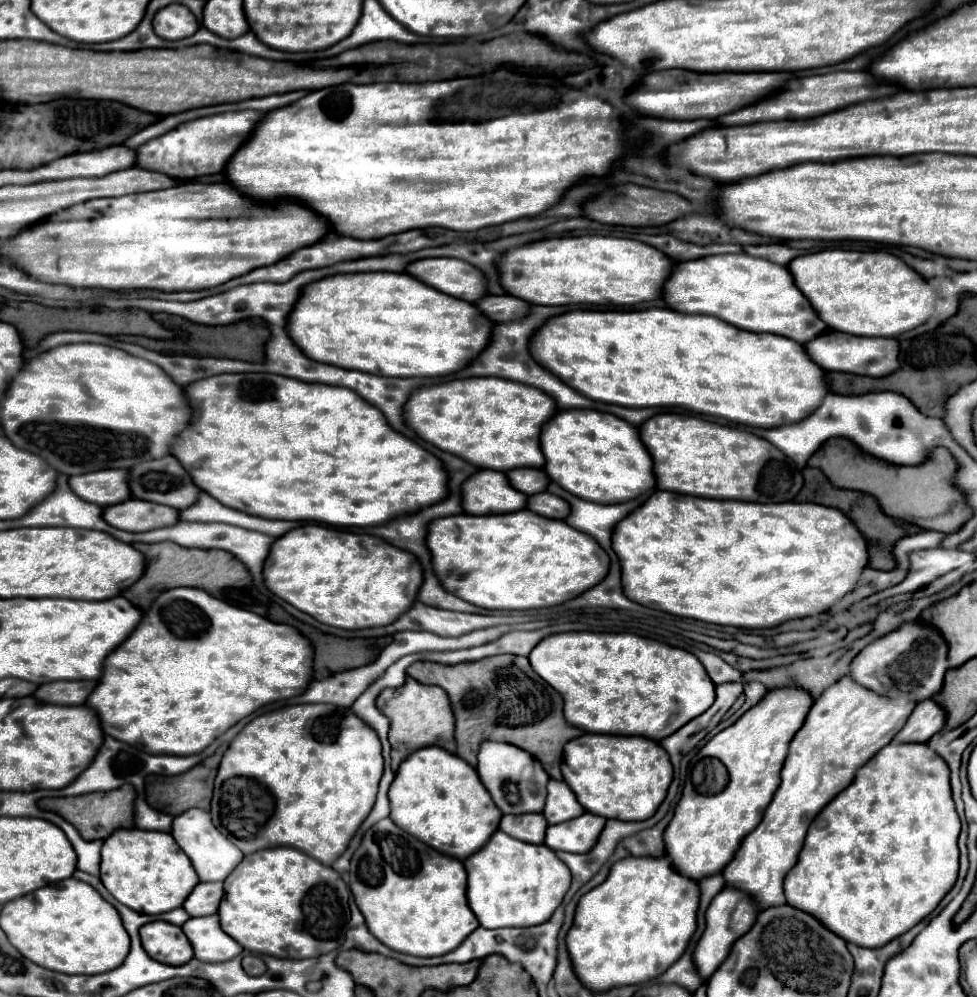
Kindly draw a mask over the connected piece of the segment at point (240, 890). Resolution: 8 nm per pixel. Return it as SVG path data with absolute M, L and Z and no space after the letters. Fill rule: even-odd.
M275 847L263 849L251 855L245 855L243 861L233 869L225 879L225 901L229 907L219 907L221 929L231 935L241 947L265 953L281 959L305 959L319 957L323 953L309 951L335 951L343 939L349 921L349 887L339 877L339 873L323 863L317 863L313 857L297 851L293 847Z

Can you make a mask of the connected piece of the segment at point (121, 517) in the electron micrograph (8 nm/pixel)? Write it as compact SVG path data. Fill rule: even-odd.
M133 497L127 499L125 503L105 507L103 519L107 519L107 523L117 529L133 531L133 533L153 531L159 527L171 527L181 521L177 509L159 505L159 503L133 499Z

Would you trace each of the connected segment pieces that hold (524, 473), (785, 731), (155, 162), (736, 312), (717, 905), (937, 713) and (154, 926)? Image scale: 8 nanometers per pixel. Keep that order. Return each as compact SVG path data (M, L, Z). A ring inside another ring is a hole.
M517 469L517 471L507 471L509 481L513 483L513 487L517 487L517 491L525 491L525 495L535 495L535 493L543 493L547 491L547 485L551 483L549 475L543 469Z
M801 689L771 691L735 725L717 733L697 753L699 757L717 757L723 761L729 771L729 783L717 795L699 795L691 783L685 785L673 819L663 833L665 855L679 875L701 881L721 873L733 859L745 835L761 823L763 811L779 787L779 773L787 757L789 741L803 725L809 709L809 695Z
M237 111L223 113L213 117L203 117L195 121L181 123L173 131L147 141L145 145L135 149L135 167L169 175L173 179L193 179L201 175L215 175L223 171L229 157L237 151L237 147L249 137L257 119L265 115L263 111Z
M747 253L713 255L677 263L677 271L673 279L669 279L669 291L665 291L665 301L679 313L713 315L739 329L783 335L801 345L827 331L827 323L819 319L787 267Z
M723 889L711 901L711 905L709 905L709 909L705 913L705 921L707 921L705 931L703 931L703 935L697 941L697 947L693 951L695 969L697 969L697 973L699 973L699 977L703 981L707 981L709 975L713 975L713 971L717 971L717 967L729 955L731 945L735 943L735 939L745 935L745 931L749 931L755 917L757 917L757 911L753 911L753 907L749 907L749 899L745 899L745 895L741 895L741 891L725 891Z
M927 699L925 703L917 703L913 713L909 715L905 727L893 737L897 743L925 743L929 741L945 723L943 709Z
M153 921L143 925L141 943L153 959L165 965L185 965L193 959L193 947L183 929L167 921Z

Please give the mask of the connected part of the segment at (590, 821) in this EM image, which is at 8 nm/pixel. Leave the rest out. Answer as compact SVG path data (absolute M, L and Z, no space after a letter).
M583 813L569 823L549 825L545 845L553 851L567 851L567 853L589 853L597 843L601 831L605 827L605 819L599 815Z

